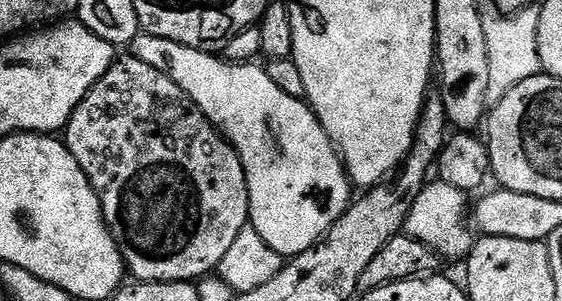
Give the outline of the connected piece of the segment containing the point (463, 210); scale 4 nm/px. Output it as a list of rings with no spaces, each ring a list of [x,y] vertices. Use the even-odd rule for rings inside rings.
[[[438,180],[428,181],[423,191],[415,197],[414,204],[407,214],[405,233],[410,238],[428,246],[440,259],[466,259],[475,245],[477,238],[469,221],[468,191],[453,188],[453,184],[445,184]],[[472,234],[472,235],[471,235]]]

